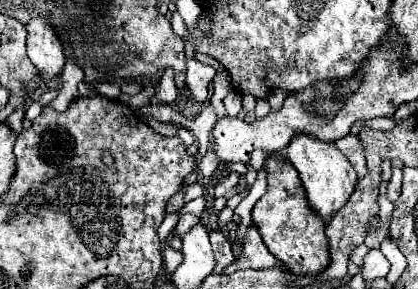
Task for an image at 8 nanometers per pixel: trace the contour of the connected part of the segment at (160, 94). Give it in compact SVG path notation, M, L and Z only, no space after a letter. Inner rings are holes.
M167 68L160 78L160 83L155 87L155 97L165 103L170 104L177 99L178 89L175 84L174 71Z

